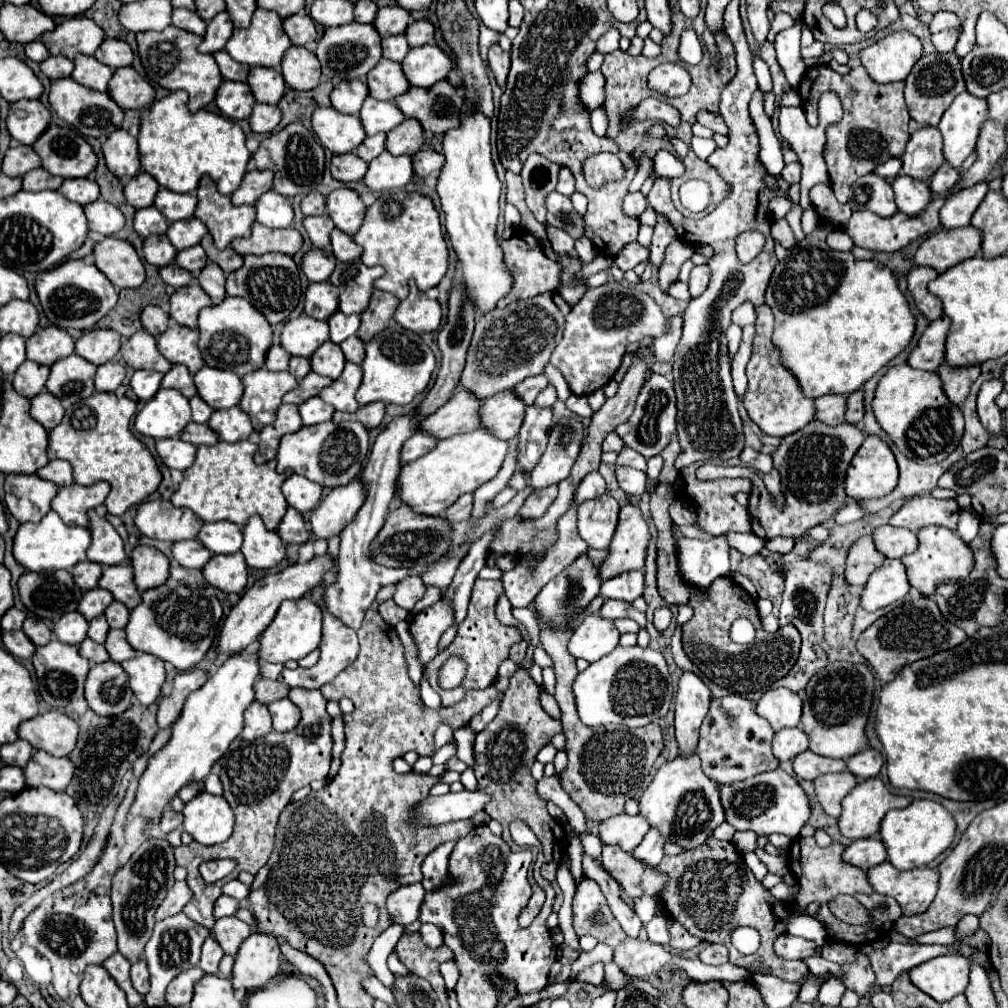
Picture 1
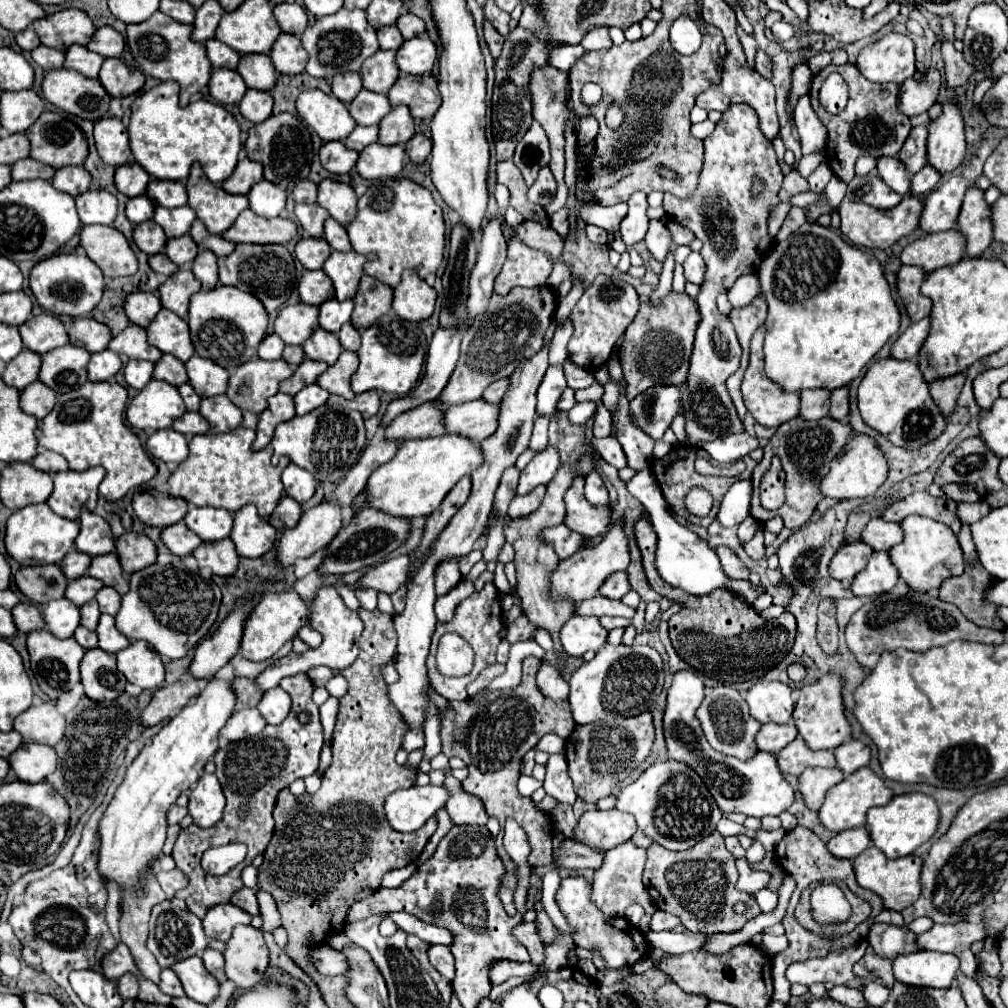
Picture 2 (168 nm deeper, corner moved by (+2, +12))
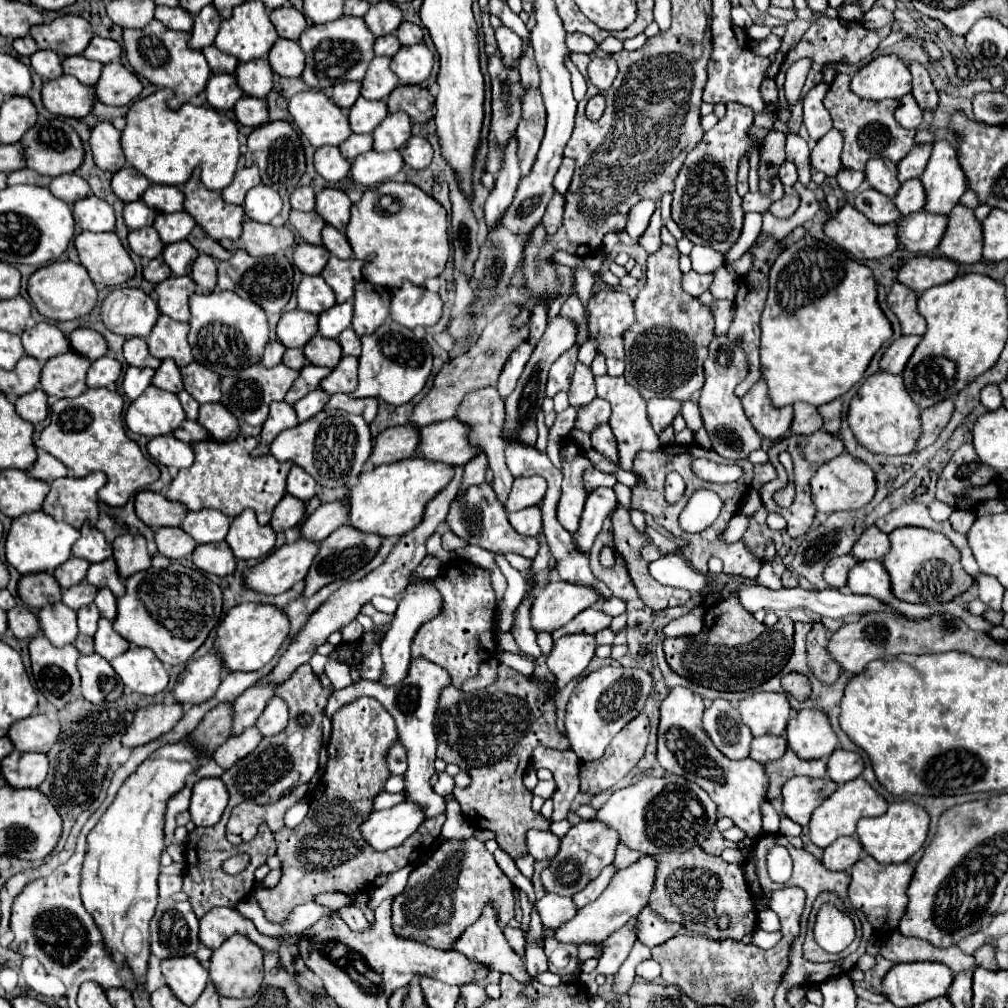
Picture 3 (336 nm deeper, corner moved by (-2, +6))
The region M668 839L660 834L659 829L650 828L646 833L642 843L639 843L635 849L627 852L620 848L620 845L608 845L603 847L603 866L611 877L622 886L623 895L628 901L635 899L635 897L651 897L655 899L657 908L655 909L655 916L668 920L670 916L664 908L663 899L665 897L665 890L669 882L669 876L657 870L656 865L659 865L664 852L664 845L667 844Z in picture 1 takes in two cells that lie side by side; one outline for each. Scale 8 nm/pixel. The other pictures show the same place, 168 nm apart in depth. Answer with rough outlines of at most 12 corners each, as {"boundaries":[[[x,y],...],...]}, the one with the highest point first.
{"boundaries":[[[651,827],[630,853],[644,864],[659,865],[668,839]],[[620,845],[603,847],[603,866],[628,901],[651,897],[655,916],[669,876],[636,860]]]}

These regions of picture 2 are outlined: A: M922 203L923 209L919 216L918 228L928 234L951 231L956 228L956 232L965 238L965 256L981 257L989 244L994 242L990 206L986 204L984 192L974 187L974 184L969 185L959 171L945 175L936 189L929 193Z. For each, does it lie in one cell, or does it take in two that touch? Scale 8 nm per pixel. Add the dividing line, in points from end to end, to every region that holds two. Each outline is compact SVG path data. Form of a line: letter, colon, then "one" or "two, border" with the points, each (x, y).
A: two, border (969, 185), (964, 191), (956, 217), (956, 227)

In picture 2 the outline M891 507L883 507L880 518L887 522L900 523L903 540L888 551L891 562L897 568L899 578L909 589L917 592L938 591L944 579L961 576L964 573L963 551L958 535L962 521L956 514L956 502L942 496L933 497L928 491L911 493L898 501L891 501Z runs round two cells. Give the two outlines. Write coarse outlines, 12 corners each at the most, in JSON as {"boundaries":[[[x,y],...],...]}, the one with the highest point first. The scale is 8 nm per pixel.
{"boundaries":[[[928,491],[911,493],[880,518],[900,523],[922,515],[959,535],[962,521],[956,502]],[[922,515],[900,521],[888,551],[899,578],[938,591],[964,573],[951,528]]]}

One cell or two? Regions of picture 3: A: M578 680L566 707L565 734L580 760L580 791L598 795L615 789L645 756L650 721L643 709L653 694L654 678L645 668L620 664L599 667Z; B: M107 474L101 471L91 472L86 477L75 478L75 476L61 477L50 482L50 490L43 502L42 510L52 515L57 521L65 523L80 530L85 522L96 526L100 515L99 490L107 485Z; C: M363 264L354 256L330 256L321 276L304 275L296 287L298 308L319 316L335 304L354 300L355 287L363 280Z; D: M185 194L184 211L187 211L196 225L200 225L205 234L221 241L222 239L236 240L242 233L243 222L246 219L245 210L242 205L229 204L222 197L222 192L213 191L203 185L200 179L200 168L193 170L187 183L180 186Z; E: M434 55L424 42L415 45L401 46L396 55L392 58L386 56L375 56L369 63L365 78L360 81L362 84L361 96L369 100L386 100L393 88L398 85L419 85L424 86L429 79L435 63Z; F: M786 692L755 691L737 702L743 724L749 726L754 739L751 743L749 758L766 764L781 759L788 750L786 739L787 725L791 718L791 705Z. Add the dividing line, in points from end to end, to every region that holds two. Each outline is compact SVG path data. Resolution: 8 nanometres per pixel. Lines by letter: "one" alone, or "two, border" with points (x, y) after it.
A: two, border (642, 712), (633, 718), (608, 743), (598, 758), (580, 762)
B: one
C: two, border (319, 276), (334, 292), (336, 303)
D: one
E: two, border (392, 58), (390, 69), (400, 83)
F: two, border (784, 735), (767, 733), (754, 737)

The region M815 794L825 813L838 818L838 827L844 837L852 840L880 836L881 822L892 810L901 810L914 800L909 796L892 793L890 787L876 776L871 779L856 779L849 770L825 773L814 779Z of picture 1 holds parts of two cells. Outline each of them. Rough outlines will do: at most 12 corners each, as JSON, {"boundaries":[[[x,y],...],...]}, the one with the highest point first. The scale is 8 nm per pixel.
{"boundaries":[[[849,770],[814,779],[825,813],[838,818],[859,779]],[[876,776],[860,780],[842,801],[838,827],[852,840],[880,836],[892,810],[909,796]]]}

